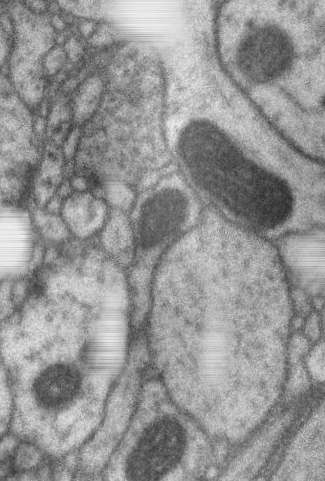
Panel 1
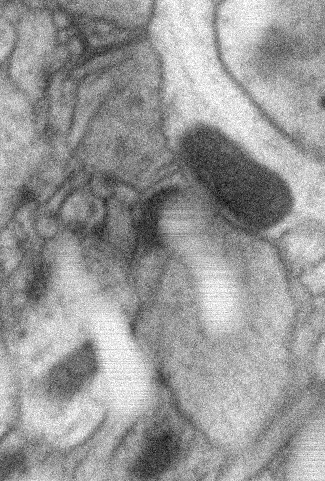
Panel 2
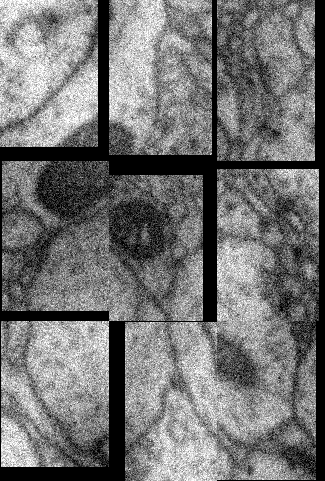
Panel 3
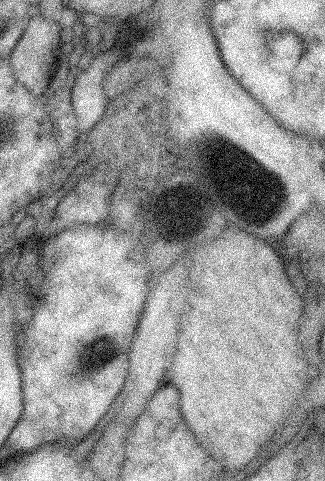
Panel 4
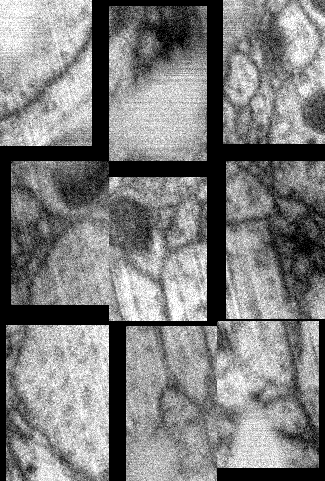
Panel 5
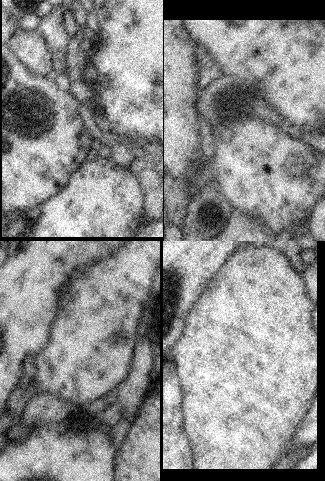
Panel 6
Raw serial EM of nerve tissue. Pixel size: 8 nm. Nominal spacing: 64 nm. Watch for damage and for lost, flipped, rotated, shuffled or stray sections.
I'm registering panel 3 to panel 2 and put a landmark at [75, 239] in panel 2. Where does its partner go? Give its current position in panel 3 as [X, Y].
[242, 247]

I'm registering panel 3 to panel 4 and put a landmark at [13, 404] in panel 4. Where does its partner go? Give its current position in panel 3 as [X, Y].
[302, 403]

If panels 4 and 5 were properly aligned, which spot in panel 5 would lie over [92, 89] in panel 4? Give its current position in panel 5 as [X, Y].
[238, 72]

